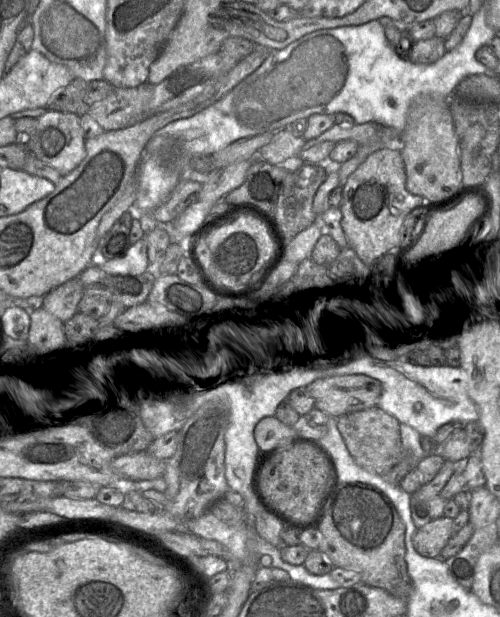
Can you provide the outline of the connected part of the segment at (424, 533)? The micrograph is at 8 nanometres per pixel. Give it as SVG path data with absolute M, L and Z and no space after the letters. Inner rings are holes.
M441 517L421 528L413 536L416 551L427 558L440 558L440 553L452 537L453 519Z

